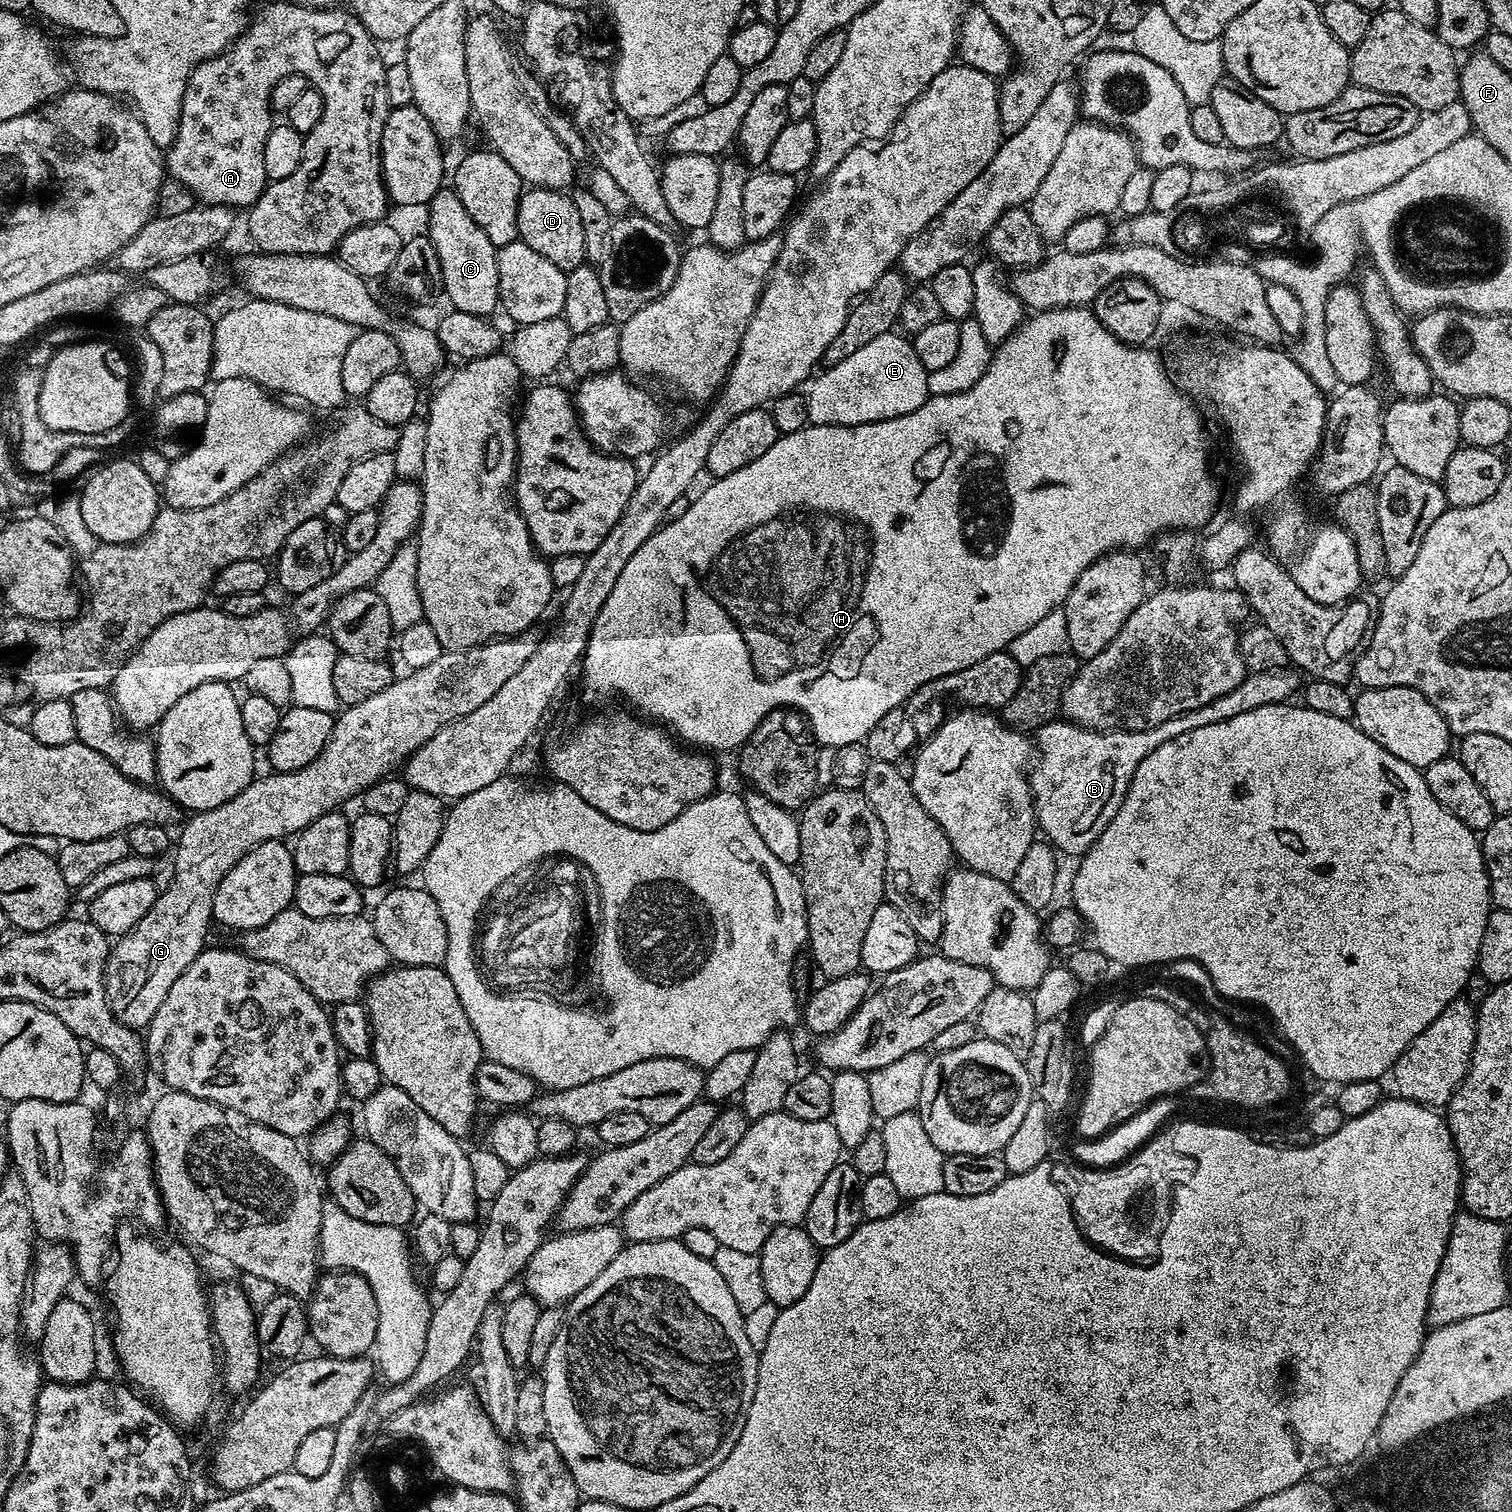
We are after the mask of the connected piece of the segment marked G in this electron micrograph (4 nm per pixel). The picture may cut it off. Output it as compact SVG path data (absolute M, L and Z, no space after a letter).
M529 630L521 632L519 636L505 636L499 640L489 640L486 644L468 648L454 648L444 650L441 655L434 659L428 666L422 666L421 669L409 671L401 678L393 679L390 686L386 686L386 690L373 694L371 698L366 698L366 702L358 702L357 704L349 704L336 716L336 725L330 734L330 738L326 742L326 746L322 750L322 754L318 754L318 758L314 758L314 762L310 762L310 766L302 766L302 770L294 770L293 772L272 772L268 776L261 775L259 778L253 779L251 784L247 784L234 799L230 802L222 802L222 806L214 806L214 810L206 810L205 812L191 813L183 821L184 829L180 832L180 841L175 841L174 852L176 848L176 858L171 861L174 878L172 885L168 889L161 891L157 895L154 906L150 906L150 910L146 914L146 918L142 918L142 922L138 922L138 926L134 926L132 931L127 932L125 936L119 937L111 945L108 953L108 965L104 967L104 989L108 995L108 1005L110 1010L118 1018L118 1022L122 1022L126 1026L137 1030L147 1029L148 1023L154 1018L154 1014L158 1014L158 1006L162 1006L162 1002L166 1002L166 994L170 994L170 986L174 986L174 982L178 982L178 978L183 974L194 962L194 958L198 958L198 954L204 951L208 936L208 924L213 923L212 907L214 906L214 894L218 890L218 882L222 882L222 878L226 878L226 874L230 874L230 870L235 864L243 858L247 852L254 846L258 846L264 840L284 840L285 838L295 837L306 826L310 826L310 822L314 822L314 818L318 818L322 814L339 809L340 804L347 802L351 796L359 797L370 786L374 786L374 782L384 779L385 776L395 773L397 769L403 765L404 761L412 756L422 745L430 742L430 738L434 738L434 734L438 734L438 730L443 724L449 724L451 720L456 720L459 716L470 714L470 710L478 710L478 706L482 706L482 702L486 702L486 698L494 698L494 694L498 694L498 690L502 690L502 682L506 682L514 674L518 674L518 670L522 670L522 662L526 662L536 649L538 636L535 631Z

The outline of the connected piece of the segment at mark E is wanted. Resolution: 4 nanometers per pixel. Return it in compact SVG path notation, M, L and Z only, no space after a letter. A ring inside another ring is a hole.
M895 331L879 335L873 342L868 342L862 349L850 354L849 358L832 368L824 368L821 373L820 377L817 375L811 381L812 389L806 392L808 418L814 424L873 424L879 420L910 414L930 399L928 371L919 361L911 341Z

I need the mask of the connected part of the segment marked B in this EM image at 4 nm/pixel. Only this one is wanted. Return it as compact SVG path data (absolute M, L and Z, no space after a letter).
M1285 670L1282 672L1254 672L1245 675L1244 681L1230 694L1222 694L1222 698L1214 698L1206 706L1198 706L1198 710L1190 710L1181 716L1170 718L1170 722L1162 722L1162 726L1154 726L1150 730L1141 732L1093 732L1090 728L1080 728L1076 724L1063 718L1051 720L1049 724L1044 724L1037 728L1034 733L1034 763L1027 773L1028 784L1032 787L1034 797L1034 807L1036 809L1036 823L1039 831L1044 832L1057 853L1073 858L1079 858L1088 851L1089 846L1106 830L1110 818L1122 806L1124 795L1128 789L1130 778L1134 770L1138 768L1138 762L1150 754L1162 742L1170 742L1170 738L1178 738L1178 734L1186 734L1198 726L1210 726L1210 722L1224 722L1226 718L1234 718L1234 714L1242 714L1246 710L1258 710L1258 706L1270 706L1271 704L1283 704L1291 701L1292 696L1297 695L1301 687L1302 680L1295 671Z

